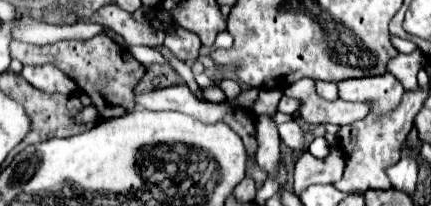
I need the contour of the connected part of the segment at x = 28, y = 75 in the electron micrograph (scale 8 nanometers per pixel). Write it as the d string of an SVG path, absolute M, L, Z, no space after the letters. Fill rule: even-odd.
M43 64L43 66L25 66L21 76L35 86L41 92L53 94L75 94L79 88L75 88L75 82L71 82L71 78L67 78L67 74L63 74L59 68L53 68L51 64Z

